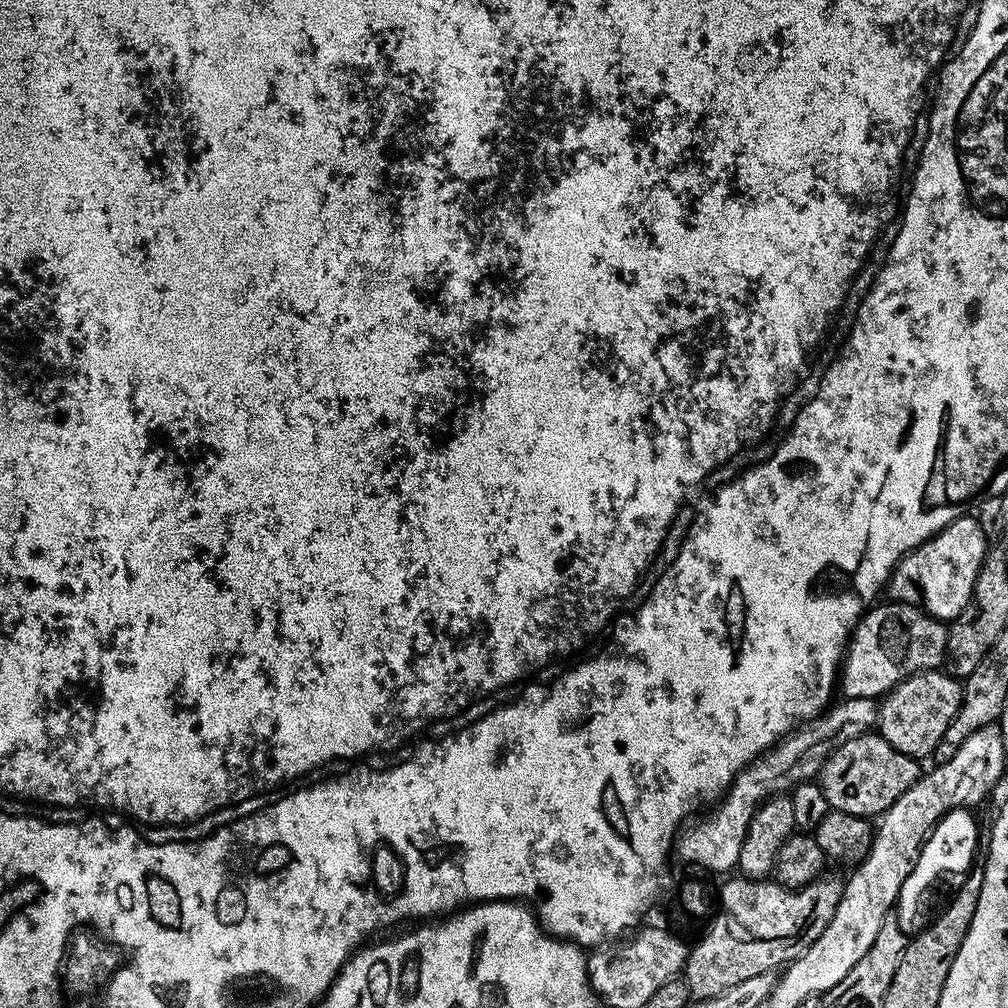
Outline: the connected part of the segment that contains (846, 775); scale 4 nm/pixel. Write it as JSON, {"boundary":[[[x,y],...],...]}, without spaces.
{"boundary":[[[869,730],[858,738],[850,738],[850,742],[846,742],[832,753],[832,757],[824,763],[818,783],[824,789],[829,809],[858,817],[879,818],[886,809],[894,806],[894,802],[898,802],[898,798],[902,798],[902,794],[906,794],[906,790],[910,790],[910,786],[914,786],[914,782],[918,782],[922,775],[920,765],[922,764],[919,759],[896,750],[882,735]]]}

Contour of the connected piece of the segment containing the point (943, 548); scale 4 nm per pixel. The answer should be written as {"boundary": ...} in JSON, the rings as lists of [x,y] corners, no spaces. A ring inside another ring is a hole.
{"boundary":[[[968,514],[951,520],[938,534],[919,544],[913,552],[907,552],[892,572],[886,585],[893,601],[912,604],[923,609],[935,620],[951,622],[972,601],[974,586],[982,570],[982,562],[988,545],[988,532]]]}

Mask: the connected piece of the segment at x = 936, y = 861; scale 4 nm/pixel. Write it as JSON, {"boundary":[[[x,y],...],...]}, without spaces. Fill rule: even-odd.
{"boundary":[[[967,807],[952,809],[941,817],[920,848],[915,865],[902,884],[899,898],[894,905],[894,915],[906,936],[915,935],[918,930],[916,912],[922,896],[929,890],[930,886],[942,874],[958,874],[957,876],[960,876],[967,873],[973,865],[972,858],[978,844],[978,828],[971,814],[972,812]]]}

